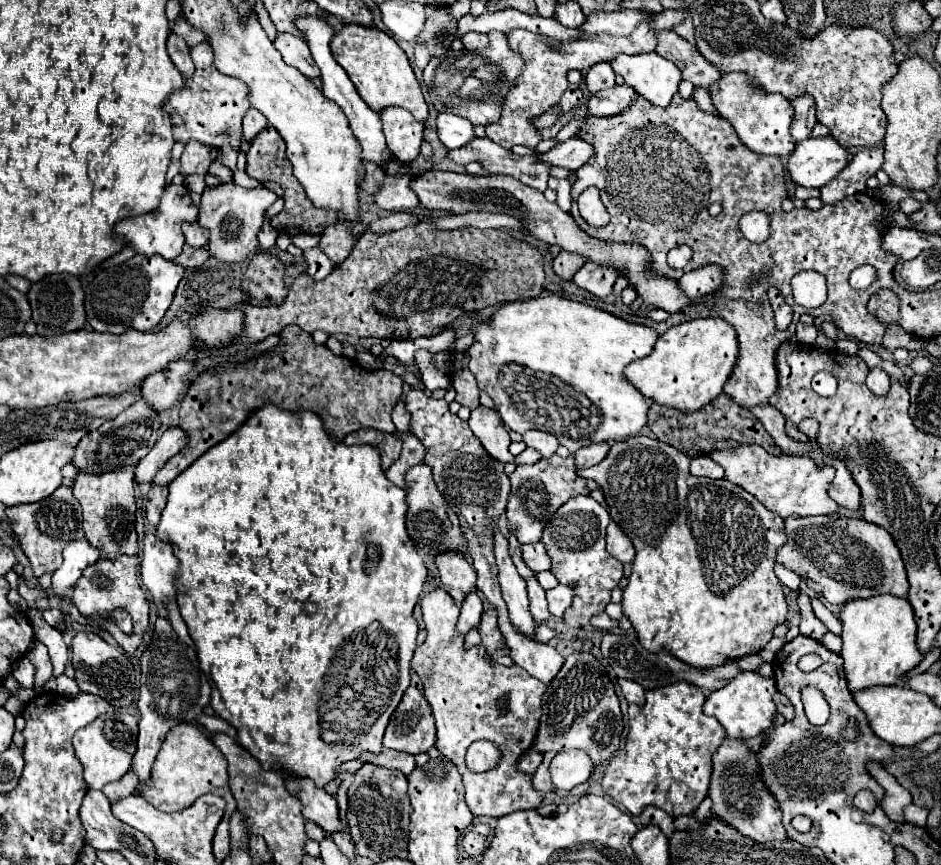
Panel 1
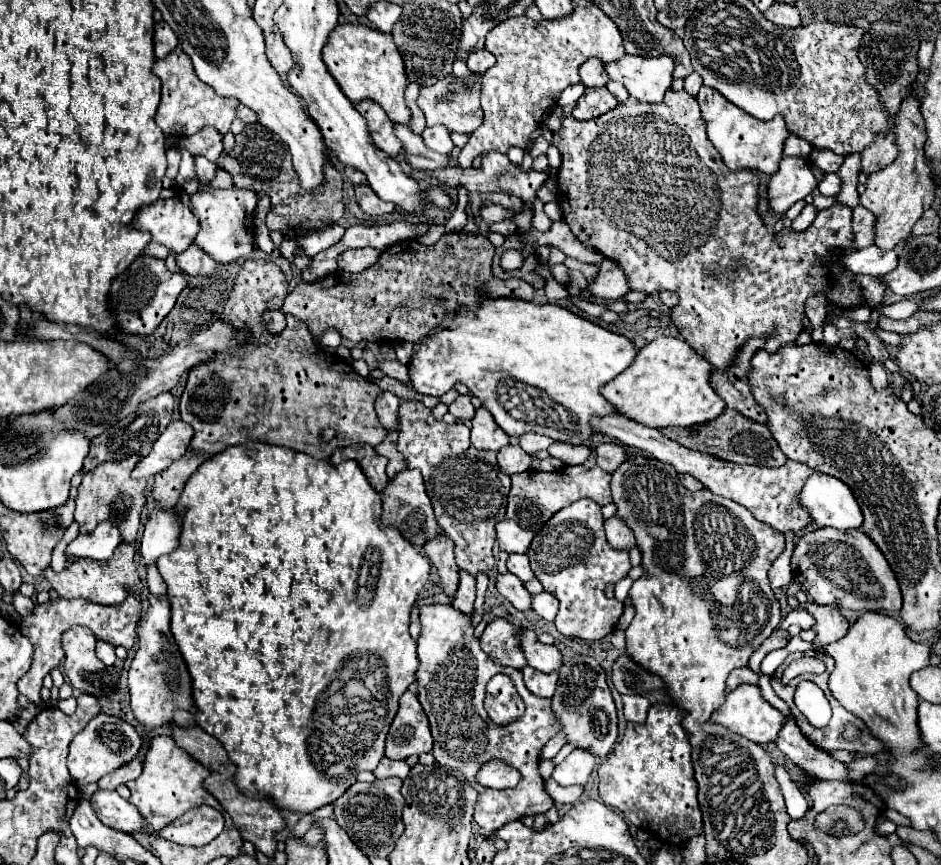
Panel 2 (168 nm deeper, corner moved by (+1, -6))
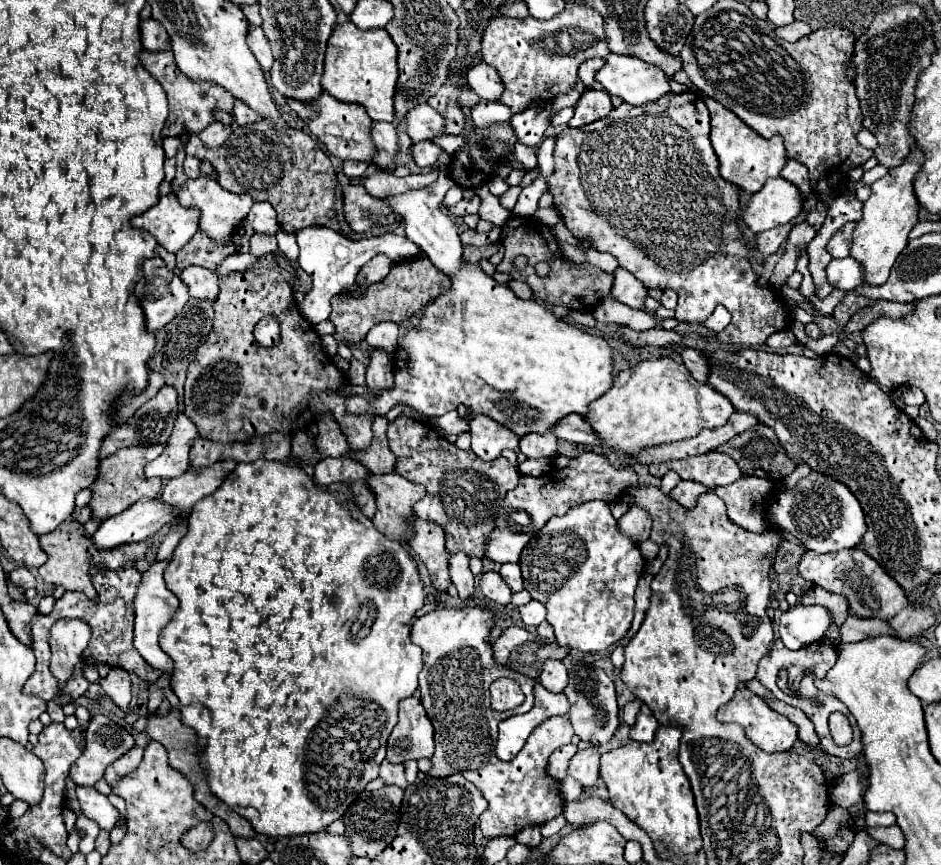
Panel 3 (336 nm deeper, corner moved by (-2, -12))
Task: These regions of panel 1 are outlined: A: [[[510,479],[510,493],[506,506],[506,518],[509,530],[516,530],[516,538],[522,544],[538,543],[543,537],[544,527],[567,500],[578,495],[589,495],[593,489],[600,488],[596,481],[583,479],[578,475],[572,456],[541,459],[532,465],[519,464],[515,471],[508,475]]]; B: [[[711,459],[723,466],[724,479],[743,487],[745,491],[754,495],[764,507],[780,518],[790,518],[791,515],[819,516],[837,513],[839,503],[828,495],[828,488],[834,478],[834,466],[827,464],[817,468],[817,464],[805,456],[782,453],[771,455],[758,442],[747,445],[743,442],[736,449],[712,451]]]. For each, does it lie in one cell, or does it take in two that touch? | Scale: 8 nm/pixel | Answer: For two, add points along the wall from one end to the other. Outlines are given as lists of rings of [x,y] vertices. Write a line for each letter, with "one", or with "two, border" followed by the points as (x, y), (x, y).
A: one
B: one

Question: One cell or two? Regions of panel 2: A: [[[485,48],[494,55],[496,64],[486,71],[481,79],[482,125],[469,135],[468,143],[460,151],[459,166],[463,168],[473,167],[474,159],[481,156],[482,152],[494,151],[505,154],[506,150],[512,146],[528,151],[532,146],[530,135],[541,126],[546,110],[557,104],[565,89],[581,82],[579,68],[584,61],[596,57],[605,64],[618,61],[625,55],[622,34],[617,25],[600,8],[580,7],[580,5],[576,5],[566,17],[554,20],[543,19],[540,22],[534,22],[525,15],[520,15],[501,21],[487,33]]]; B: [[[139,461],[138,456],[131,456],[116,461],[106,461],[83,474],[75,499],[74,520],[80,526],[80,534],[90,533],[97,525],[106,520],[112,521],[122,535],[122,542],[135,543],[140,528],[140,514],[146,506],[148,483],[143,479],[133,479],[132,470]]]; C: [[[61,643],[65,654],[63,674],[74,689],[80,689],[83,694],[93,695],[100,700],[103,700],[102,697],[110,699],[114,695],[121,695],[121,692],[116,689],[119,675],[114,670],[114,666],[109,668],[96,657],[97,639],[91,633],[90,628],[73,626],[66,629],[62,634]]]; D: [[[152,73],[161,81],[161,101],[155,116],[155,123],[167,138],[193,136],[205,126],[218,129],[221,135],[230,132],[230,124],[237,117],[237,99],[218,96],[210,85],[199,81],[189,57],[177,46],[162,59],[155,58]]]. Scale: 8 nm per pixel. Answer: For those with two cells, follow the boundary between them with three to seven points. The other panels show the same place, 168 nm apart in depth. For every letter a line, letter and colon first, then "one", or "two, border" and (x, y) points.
A: one
B: one
C: one
D: one

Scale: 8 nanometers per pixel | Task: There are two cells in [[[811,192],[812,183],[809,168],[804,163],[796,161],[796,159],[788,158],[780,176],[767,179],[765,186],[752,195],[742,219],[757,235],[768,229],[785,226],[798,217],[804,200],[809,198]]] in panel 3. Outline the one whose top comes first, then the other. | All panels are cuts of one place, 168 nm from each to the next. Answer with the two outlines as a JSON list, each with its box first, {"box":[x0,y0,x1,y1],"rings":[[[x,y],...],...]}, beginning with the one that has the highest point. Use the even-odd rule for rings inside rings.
[{"box":[780,158,812,198],"rings":[[[788,158],[785,167],[781,170],[780,177],[788,179],[790,183],[796,184],[803,198],[809,198],[812,192],[812,183],[809,175],[809,168],[796,161],[796,159]]]},{"box":[742,176,804,235],"rings":[[[780,176],[770,178],[752,195],[742,219],[758,235],[792,222],[801,213],[804,200],[796,184]]]}]

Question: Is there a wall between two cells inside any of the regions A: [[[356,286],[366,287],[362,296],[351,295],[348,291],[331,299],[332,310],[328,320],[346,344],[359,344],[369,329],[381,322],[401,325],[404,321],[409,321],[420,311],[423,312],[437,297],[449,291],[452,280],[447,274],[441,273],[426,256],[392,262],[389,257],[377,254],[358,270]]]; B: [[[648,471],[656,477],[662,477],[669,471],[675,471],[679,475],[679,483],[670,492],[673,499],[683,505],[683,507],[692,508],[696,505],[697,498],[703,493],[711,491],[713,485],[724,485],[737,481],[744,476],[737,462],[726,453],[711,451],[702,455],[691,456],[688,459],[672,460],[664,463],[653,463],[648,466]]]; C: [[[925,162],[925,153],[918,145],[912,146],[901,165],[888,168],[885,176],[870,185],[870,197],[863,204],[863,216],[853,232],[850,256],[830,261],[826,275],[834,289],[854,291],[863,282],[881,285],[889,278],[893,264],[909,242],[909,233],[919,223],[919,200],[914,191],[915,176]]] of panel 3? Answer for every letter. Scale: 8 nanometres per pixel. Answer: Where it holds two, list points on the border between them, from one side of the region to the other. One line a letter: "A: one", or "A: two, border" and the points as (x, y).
A: two, border (394, 262), (387, 274), (366, 287)
B: two, border (680, 480), (695, 480), (709, 485)
C: two, border (849, 256), (854, 256), (864, 266), (864, 281)

